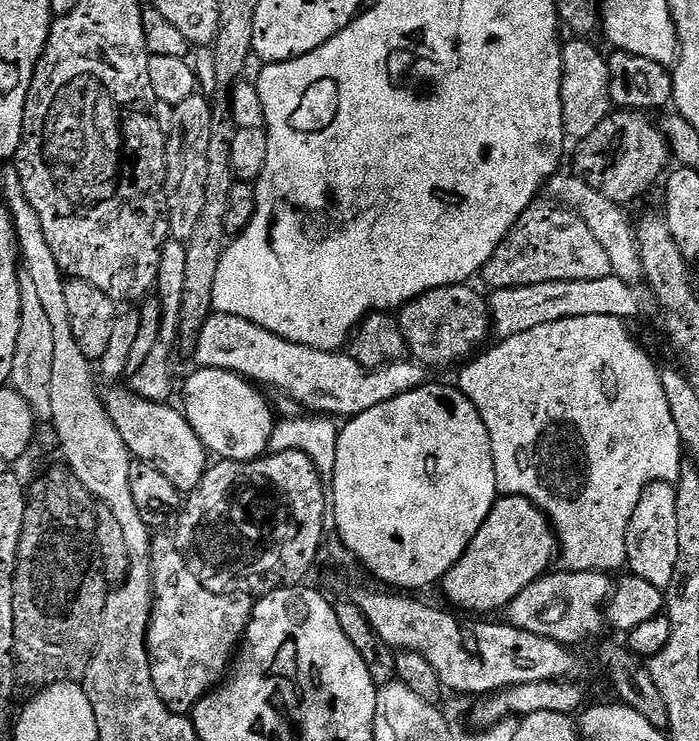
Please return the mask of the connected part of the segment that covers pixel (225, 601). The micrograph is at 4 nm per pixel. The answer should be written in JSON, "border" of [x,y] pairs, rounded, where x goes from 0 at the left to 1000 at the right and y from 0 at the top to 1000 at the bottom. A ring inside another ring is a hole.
{"border":[[[225,722],[217,731],[217,838],[212,842],[212,885],[217,889],[220,926],[246,961],[273,962],[280,949],[322,916],[361,837],[362,806],[302,799],[269,767],[262,745],[245,722]]]}

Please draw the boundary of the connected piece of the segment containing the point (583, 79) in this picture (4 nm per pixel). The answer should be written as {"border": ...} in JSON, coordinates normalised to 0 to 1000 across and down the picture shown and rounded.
{"border":[[[818,51],[805,61],[804,73],[804,165],[807,182],[828,192],[838,186],[877,150],[870,115],[870,84],[866,72],[858,72],[841,51]]]}

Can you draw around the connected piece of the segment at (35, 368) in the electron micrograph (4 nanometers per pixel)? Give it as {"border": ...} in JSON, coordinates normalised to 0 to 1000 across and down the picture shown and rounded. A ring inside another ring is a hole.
{"border":[[[34,370],[29,374],[29,401],[31,418],[29,420],[29,444],[26,445],[26,467],[20,467],[20,494],[14,521],[37,543],[52,564],[73,563],[72,553],[72,516],[77,495],[77,449],[72,433],[62,416],[49,379]]]}

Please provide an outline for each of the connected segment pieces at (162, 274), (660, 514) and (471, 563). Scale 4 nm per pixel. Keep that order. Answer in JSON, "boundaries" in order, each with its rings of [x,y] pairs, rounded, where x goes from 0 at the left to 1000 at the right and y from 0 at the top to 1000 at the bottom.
{"boundaries":[[[[242,324],[232,335],[232,348],[226,359],[226,375],[220,390],[222,404],[232,413],[232,445],[226,451],[226,462],[220,462],[220,472],[209,482],[203,499],[187,503],[186,522],[196,534],[225,543],[240,543],[247,537],[246,522],[252,516],[252,468],[260,464],[258,436],[260,435],[260,395],[266,382],[266,337],[268,328],[262,324]]],[[[943,648],[918,661],[918,672],[913,672],[913,683],[907,683],[907,699],[901,699],[896,721],[896,748],[903,776],[924,780],[924,785],[947,796],[956,795],[959,780],[964,780],[964,764],[970,758],[970,677],[966,652]]],[[[717,668],[695,704],[690,704],[684,721],[678,721],[672,737],[667,737],[661,753],[655,753],[635,776],[635,804],[648,815],[648,822],[660,821],[652,823],[664,829],[725,822],[727,815],[758,791],[758,785],[791,765],[797,745],[795,721],[778,690],[745,669]]]]}

